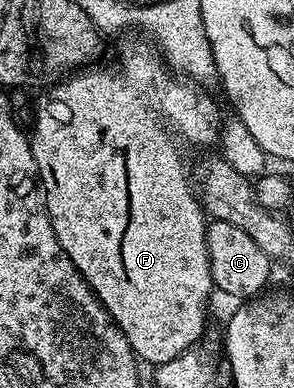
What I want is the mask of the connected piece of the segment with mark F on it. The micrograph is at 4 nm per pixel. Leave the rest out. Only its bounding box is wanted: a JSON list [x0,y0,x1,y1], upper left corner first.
[31,40,223,367]

